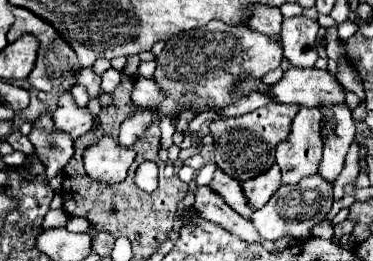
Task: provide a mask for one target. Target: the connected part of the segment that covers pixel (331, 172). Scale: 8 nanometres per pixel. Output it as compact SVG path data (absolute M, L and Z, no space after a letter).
M338 103L338 105L320 105L324 119L332 121L332 135L326 135L324 139L324 159L320 163L318 173L334 183L338 173L344 167L344 157L348 153L348 147L352 145L352 141L356 139L356 127L352 121L352 111L348 109L346 103Z

